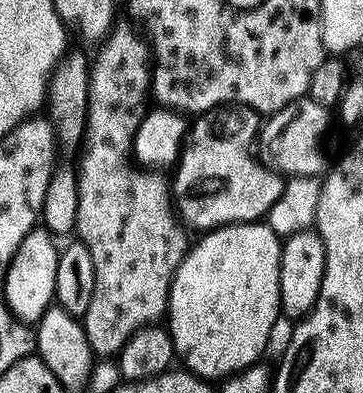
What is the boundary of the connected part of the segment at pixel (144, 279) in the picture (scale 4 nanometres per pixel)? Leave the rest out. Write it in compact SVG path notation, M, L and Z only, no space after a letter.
M132 23L121 24L110 31L109 35L104 40L100 41L99 47L96 49L97 60L91 64L91 79L89 81L89 125L85 127L85 139L83 141L83 153L81 164L79 163L79 171L77 173L77 185L79 186L79 210L77 211L77 227L75 236L80 243L87 246L87 250L91 254L91 262L95 264L95 294L91 298L91 306L87 306L83 317L83 325L87 336L87 342L90 344L90 350L98 357L113 358L120 353L121 348L129 341L140 328L147 328L158 323L157 320L166 315L169 307L169 286L173 281L175 270L183 262L183 258L188 254L191 247L190 233L187 231L186 225L179 222L179 217L175 211L175 201L171 195L171 184L168 179L165 180L160 171L146 170L140 166L134 166L131 163L131 153L133 151L133 139L139 130L139 126L143 122L147 113L145 103L150 103L151 100L151 49L147 43L146 37Z

